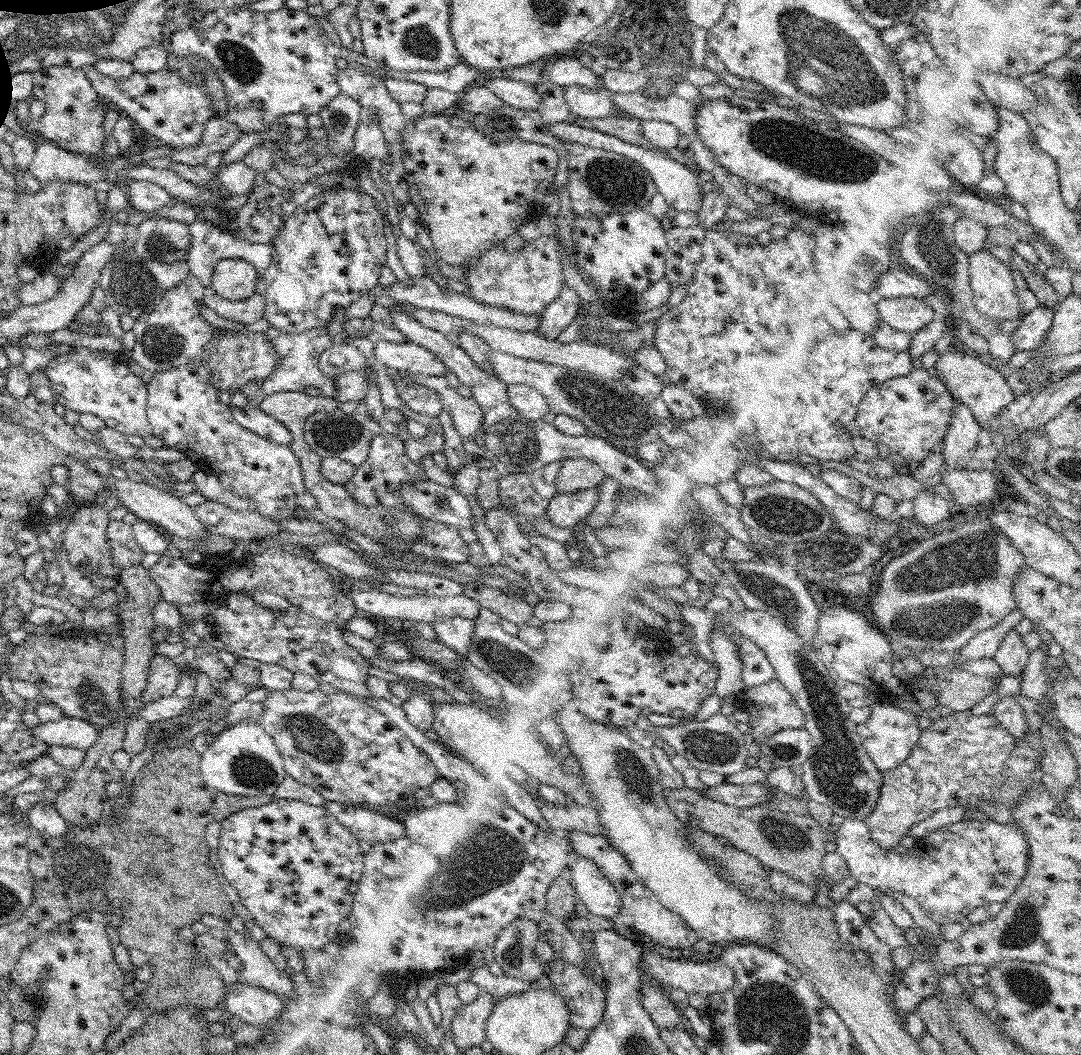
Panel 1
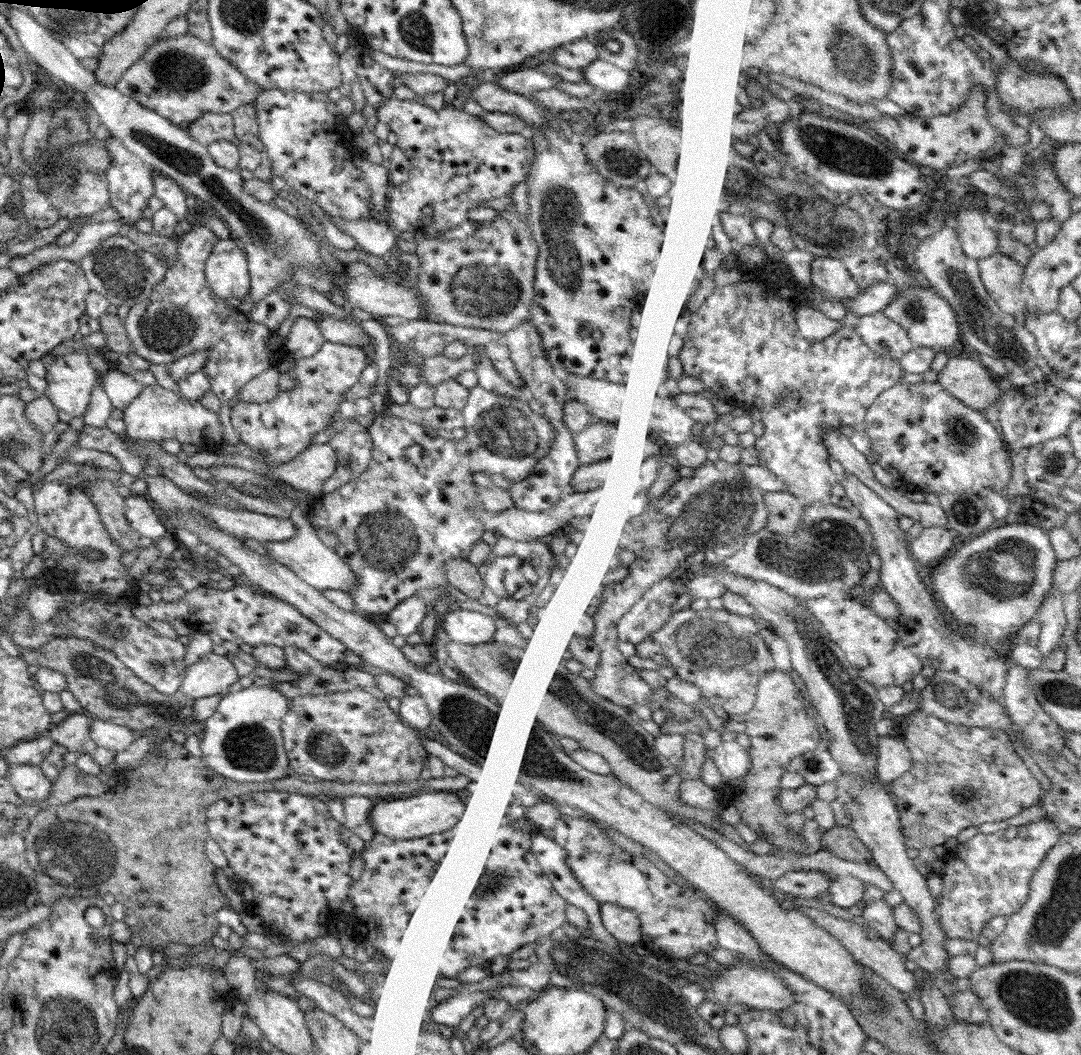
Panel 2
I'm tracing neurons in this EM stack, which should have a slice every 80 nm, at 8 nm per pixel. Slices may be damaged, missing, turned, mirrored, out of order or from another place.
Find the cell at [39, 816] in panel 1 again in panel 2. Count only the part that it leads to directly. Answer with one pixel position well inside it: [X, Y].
[29, 782]

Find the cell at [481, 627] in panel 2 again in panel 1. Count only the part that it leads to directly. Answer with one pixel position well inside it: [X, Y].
[458, 633]

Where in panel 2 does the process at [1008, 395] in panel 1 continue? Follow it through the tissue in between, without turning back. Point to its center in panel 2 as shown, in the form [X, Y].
[971, 382]

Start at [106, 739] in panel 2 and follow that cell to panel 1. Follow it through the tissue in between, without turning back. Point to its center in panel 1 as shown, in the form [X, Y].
[70, 732]

